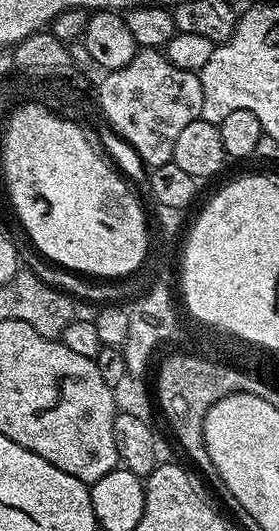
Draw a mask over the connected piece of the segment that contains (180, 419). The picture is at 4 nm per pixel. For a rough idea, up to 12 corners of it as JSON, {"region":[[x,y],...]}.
{"region":[[164,359],[157,407],[207,485],[204,418],[217,401],[214,367]]}

